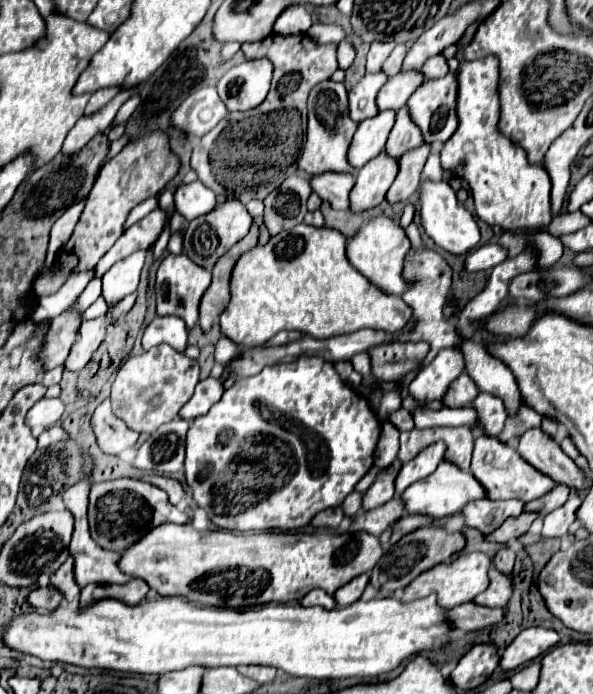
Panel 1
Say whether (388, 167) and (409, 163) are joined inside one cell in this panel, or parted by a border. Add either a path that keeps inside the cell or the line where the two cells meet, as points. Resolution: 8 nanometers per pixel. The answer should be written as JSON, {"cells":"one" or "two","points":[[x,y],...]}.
{"cells":"two","points":[[385,202],[386,194],[388,193],[390,186],[392,186],[392,184],[394,183],[394,180],[396,179],[396,176],[399,172],[399,159]]}

